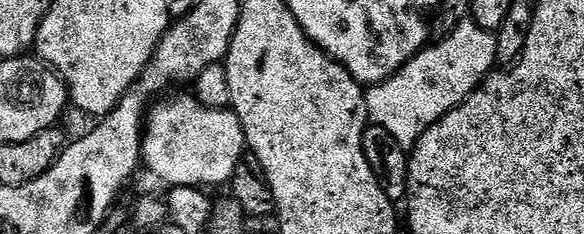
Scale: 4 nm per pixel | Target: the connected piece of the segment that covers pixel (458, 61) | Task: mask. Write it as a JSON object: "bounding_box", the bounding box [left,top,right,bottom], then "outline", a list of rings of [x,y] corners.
{"bounding_box":[365,21,496,149],"outline":[[[471,21],[460,23],[446,38],[425,46],[398,73],[365,90],[369,120],[393,134],[406,149],[411,148],[430,125],[465,103],[496,66],[495,34]]]}

